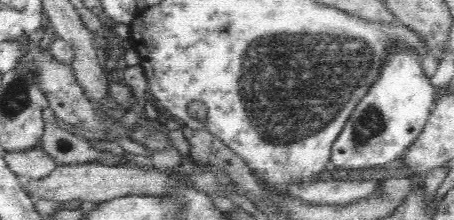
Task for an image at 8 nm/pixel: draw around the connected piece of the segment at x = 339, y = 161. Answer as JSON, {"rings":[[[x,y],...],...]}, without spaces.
{"rings":[[[399,47],[382,64],[381,74],[370,86],[370,90],[356,104],[352,116],[347,120],[346,126],[343,127],[333,143],[330,162],[335,164],[335,168],[361,170],[361,168],[381,166],[385,162],[393,162],[397,158],[402,158],[407,147],[415,142],[415,139],[427,125],[438,95],[438,89],[431,85],[431,78],[425,74],[421,67],[422,57],[415,54],[415,51],[407,51],[407,47]]]}

